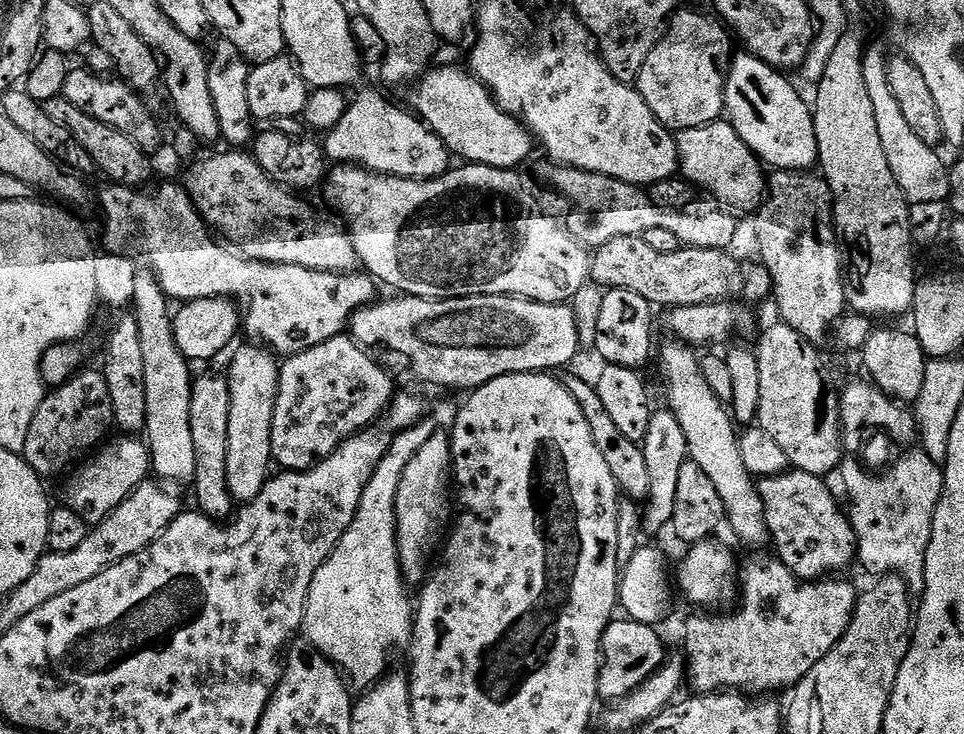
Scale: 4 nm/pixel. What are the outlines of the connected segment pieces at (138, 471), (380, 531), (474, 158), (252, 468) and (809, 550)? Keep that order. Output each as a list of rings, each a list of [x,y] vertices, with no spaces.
[[[132,434],[122,436],[124,437],[121,440],[116,440],[113,444],[105,443],[95,453],[97,456],[77,474],[76,481],[72,484],[72,500],[70,500],[71,507],[77,512],[106,514],[117,508],[137,485],[149,479],[150,457],[147,443],[143,439],[135,440],[136,436]]]
[[[365,487],[360,503],[348,521],[348,529],[341,534],[340,541],[332,548],[332,553],[329,556],[327,553],[317,563],[316,571],[308,581],[302,632],[303,635],[308,635],[305,636],[307,643],[313,644],[337,668],[347,673],[350,680],[352,675],[353,685],[356,683],[371,686],[381,679],[380,675],[388,664],[388,651],[399,640],[409,639],[414,623],[414,608],[411,603],[408,605],[408,596],[404,593],[406,577],[400,570],[400,553],[396,547],[393,489]]]
[[[431,68],[411,85],[411,107],[415,115],[427,124],[432,133],[442,138],[453,157],[461,156],[461,161],[470,164],[516,168],[516,148],[524,144],[525,125],[513,113],[504,111],[496,103],[492,93],[471,71],[463,72],[460,68]]]
[[[252,346],[256,348],[240,348],[232,356],[232,365],[226,371],[226,379],[228,381],[228,393],[230,394],[230,412],[228,414],[228,457],[226,458],[226,466],[228,467],[228,492],[232,495],[233,501],[247,502],[255,500],[257,494],[262,490],[264,481],[269,479],[270,471],[268,472],[268,460],[273,459],[272,455],[272,405],[276,402],[276,381],[278,379],[278,364],[274,359],[271,351],[265,350],[260,346]]]
[[[785,470],[763,477],[758,484],[770,544],[776,547],[775,555],[802,578],[827,573],[824,571],[844,566],[858,556],[856,531],[852,528],[852,522],[841,501],[839,504],[832,497],[831,490],[824,483],[821,477],[814,474]]]

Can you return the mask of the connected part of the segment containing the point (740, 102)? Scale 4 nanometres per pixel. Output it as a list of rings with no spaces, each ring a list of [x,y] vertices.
[[[751,54],[737,55],[731,61],[732,73],[729,71],[724,86],[724,111],[729,124],[734,126],[738,138],[749,151],[756,155],[756,159],[765,165],[770,164],[774,170],[806,170],[817,163],[816,131],[812,121],[812,108],[800,97],[800,92],[787,80],[781,69],[760,60]]]

